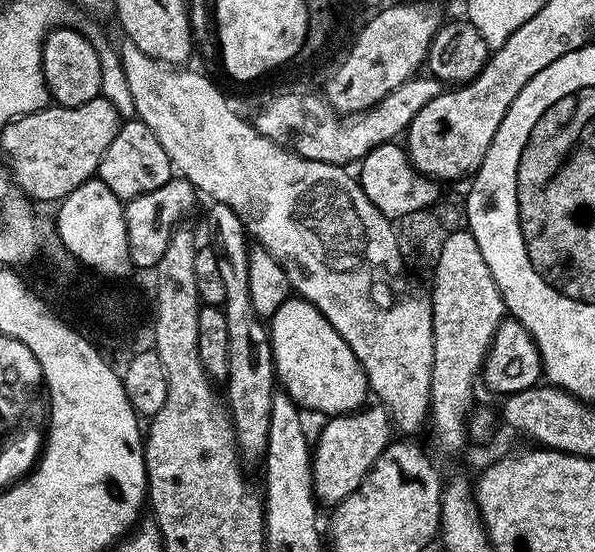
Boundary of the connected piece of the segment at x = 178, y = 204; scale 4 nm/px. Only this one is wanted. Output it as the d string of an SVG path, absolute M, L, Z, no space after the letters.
M174 177L167 181L167 185L159 185L159 189L151 193L143 193L125 203L127 241L134 268L156 268L159 257L163 257L163 249L167 247L167 241L171 241L174 231L182 226L185 218L192 213L197 199L199 200L197 188L185 179Z

